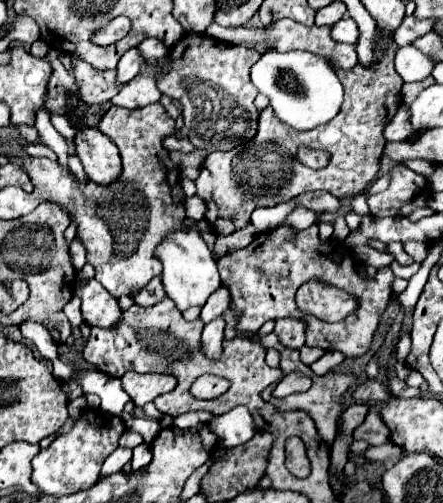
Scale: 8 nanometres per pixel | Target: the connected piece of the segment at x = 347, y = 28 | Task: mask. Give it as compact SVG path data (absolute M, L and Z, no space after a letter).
M346 17L342 19L340 23L336 23L332 29L330 29L330 35L336 43L356 43L358 41L358 29L356 29L356 23Z

